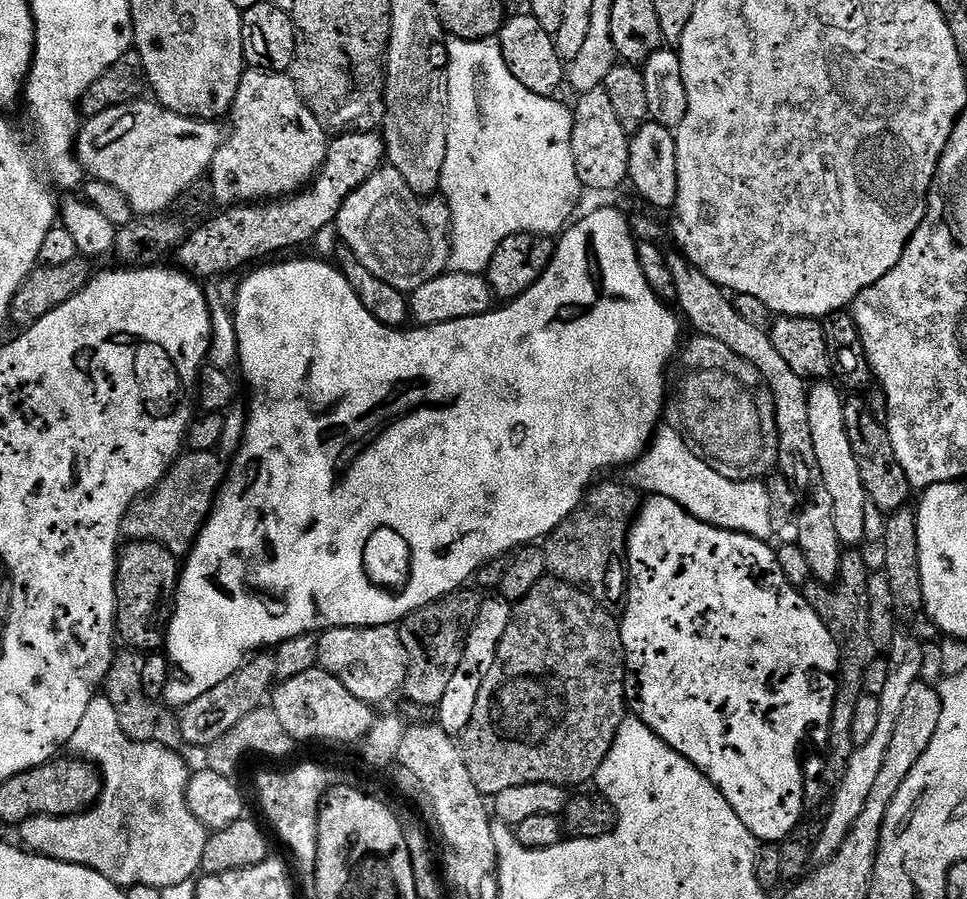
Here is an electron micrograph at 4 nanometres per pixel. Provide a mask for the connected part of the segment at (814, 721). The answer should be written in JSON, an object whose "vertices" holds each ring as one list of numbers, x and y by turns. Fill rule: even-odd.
{"vertices":[[656,494,643,501,638,515,633,519,628,534,626,553,626,603,620,620,620,633,624,647,627,671,636,679,634,696,637,696,635,715,654,730,666,746,673,748,701,772,723,794,726,802,742,818,742,826,750,830,760,842,784,842,802,823,804,812,804,776,800,773,800,747,809,736,812,740,827,741,832,730,832,711,838,699,836,676,841,675,840,651,822,622,822,618,808,605,803,595,782,574,778,566,776,548,771,543,748,536,744,532,731,532,702,522,678,502]]}

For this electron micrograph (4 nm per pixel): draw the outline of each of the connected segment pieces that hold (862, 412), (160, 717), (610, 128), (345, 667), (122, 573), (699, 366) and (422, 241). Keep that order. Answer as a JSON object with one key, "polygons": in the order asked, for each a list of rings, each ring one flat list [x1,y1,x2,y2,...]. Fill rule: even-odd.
{"polygons":[[[852,394,844,401,846,410,846,434,850,434,850,446,854,449,854,458,858,462,858,474,862,474,862,486,866,490,871,507,883,514,891,514,909,503,908,495,914,492,912,483,906,478,906,470,902,470,902,462,898,462,898,454,894,454,894,446,890,442,885,421,872,413,870,405,860,394]],[[113,655,112,665,102,685,103,695,108,696,110,702,114,702,114,710,118,710,118,726,132,740,143,744,157,744,173,750,179,749,182,741,177,713,169,708,167,703,146,694,137,657,132,656]],[[595,88,579,93,572,113,572,149,574,166,581,185,592,192,612,192,628,180,630,162,630,134,622,126,618,114,614,114,614,102,606,90]],[[391,624,373,628,329,628,319,633,316,642,316,663,325,672,342,681,352,691,354,698,373,706,379,706,383,700,390,699,395,692,399,693,403,689,404,675,408,669,404,661,399,627]],[[155,539,133,541,119,549,116,561,116,636,137,648,132,649,137,653,156,654,168,639,168,621,172,619,182,568,165,544]],[[699,334,683,345,670,368,670,383,666,388,666,420,671,428,722,478,731,480,758,480,773,475,780,462,778,450,778,422,772,392,764,384,750,362,738,358,730,346,722,346,709,336]],[[381,166,368,181,362,182,345,200,335,221,336,231,343,247,349,248,382,282,394,286,405,294,411,294,415,288,438,278,448,268,448,259,452,249,452,211,442,198,424,198,414,194,406,186,406,178,398,174,391,166]]]}

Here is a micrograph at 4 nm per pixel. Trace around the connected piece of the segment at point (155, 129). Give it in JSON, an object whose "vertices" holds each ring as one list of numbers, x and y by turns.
{"vertices":[[134,98,128,104,114,106,102,114,91,117,80,129,79,137,75,143,75,153,79,157,80,164,84,167,84,171,86,171,87,175,93,180,108,182,110,186,117,188,117,190,128,199,128,205,132,207,133,213,141,216,154,216,167,213,169,209,173,207,179,195,182,194,191,183,205,179,206,173,211,169,214,154,218,154,218,150,224,145,226,132,225,129,222,130,219,128,221,125,215,120,191,120,189,116,179,116,170,110,166,110,161,104,155,103,151,99,148,99,149,101,140,99,144,98]]}

